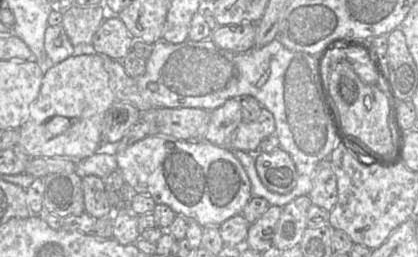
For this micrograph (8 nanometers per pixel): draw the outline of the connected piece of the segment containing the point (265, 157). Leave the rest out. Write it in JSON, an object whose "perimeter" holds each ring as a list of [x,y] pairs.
{"perimeter":[[[277,147],[271,152],[254,155],[257,173],[270,191],[287,194],[295,188],[297,169],[286,151]]]}

